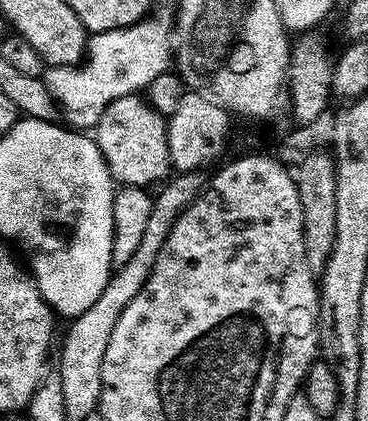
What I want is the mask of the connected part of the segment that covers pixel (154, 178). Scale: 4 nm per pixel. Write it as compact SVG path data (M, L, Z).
M138 93L120 97L104 109L98 126L93 128L92 138L100 149L102 161L108 165L110 178L115 184L150 189L153 188L153 183L161 184L171 174L167 122L167 116L150 106Z

